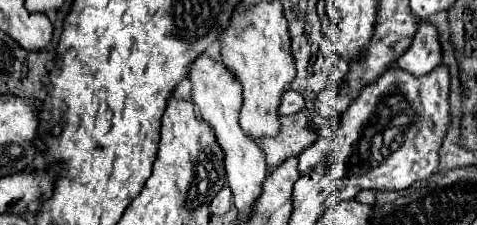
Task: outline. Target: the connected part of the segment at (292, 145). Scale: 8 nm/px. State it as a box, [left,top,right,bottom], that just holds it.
[261,107,319,165]

